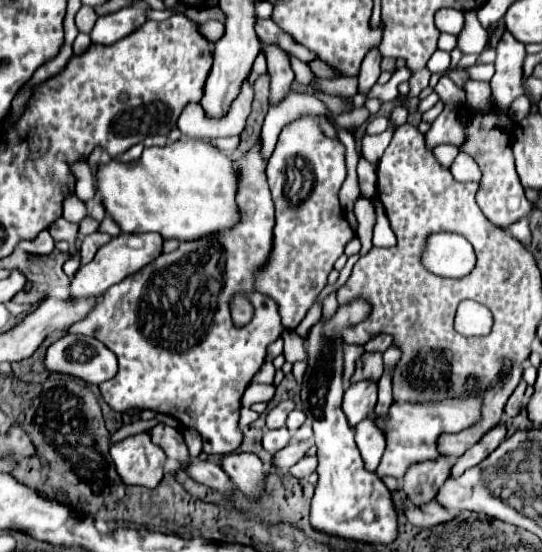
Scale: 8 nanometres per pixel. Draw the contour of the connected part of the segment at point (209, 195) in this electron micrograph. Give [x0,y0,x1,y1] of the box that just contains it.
[95,139,239,241]

